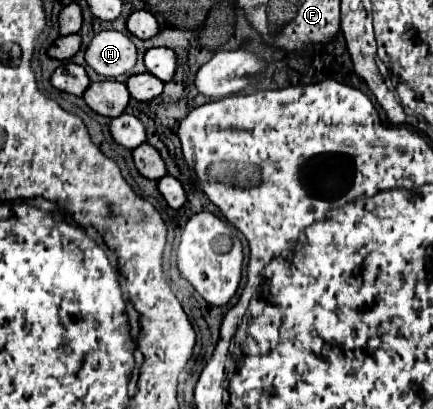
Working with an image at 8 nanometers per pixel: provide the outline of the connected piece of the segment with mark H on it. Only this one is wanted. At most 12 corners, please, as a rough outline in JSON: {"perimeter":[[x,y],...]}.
{"perimeter":[[118,30],[88,44],[96,74],[118,78],[136,64],[136,46]]}

